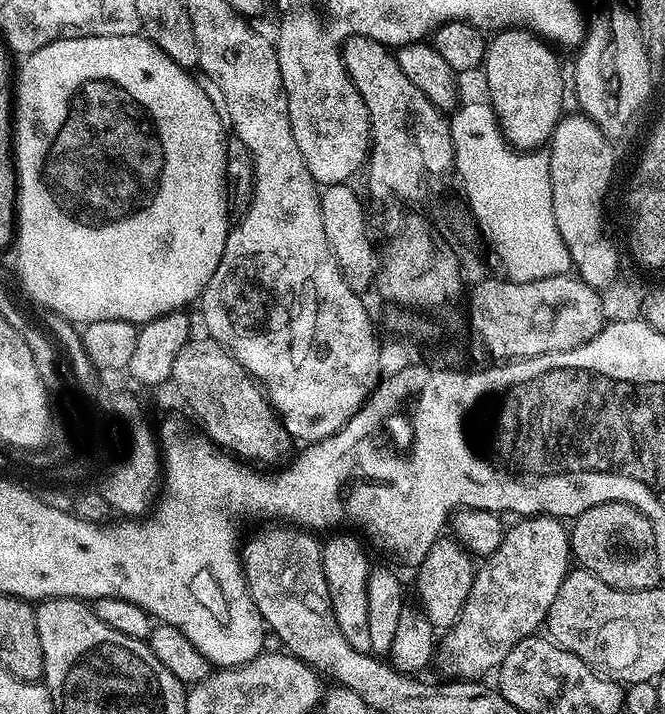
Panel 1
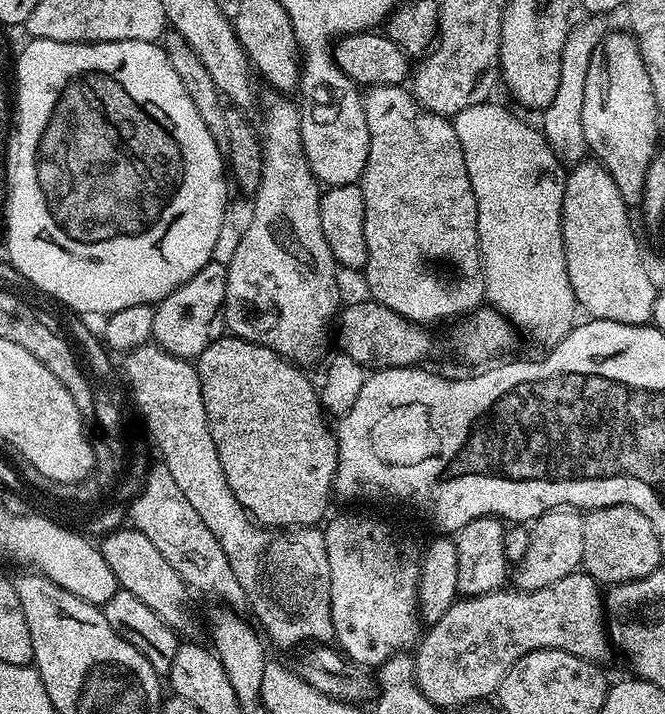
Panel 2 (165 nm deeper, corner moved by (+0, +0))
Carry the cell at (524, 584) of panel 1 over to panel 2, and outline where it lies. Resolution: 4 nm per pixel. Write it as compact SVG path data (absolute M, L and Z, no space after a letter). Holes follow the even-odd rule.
M552 509L544 512L529 529L524 559L515 567L513 581L519 591L533 592L558 582L581 567L583 517L573 509Z

